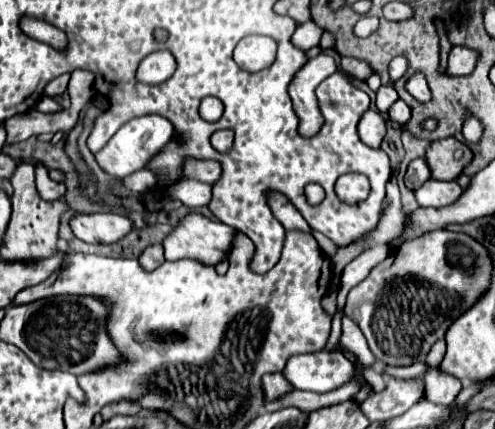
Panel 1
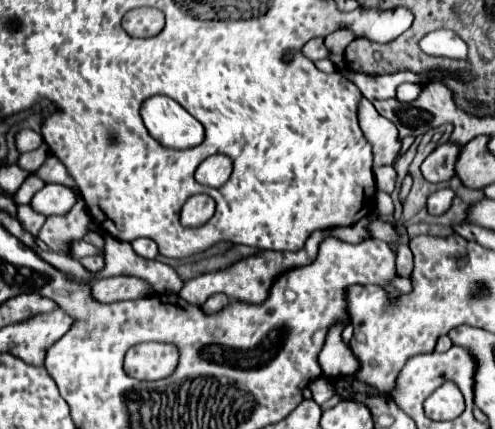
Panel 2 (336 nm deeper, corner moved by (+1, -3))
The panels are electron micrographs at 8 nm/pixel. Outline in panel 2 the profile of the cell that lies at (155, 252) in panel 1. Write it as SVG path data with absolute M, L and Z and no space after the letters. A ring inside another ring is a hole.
M113 276L113 278L99 278L91 284L91 296L97 302L117 302L117 300L131 300L143 298L151 294L151 286L135 276Z

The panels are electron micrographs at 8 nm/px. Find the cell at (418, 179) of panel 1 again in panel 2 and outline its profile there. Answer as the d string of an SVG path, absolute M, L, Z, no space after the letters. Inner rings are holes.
M447 142L437 146L421 164L421 172L427 182L443 182L455 176L455 164L459 158L461 146L455 142Z

